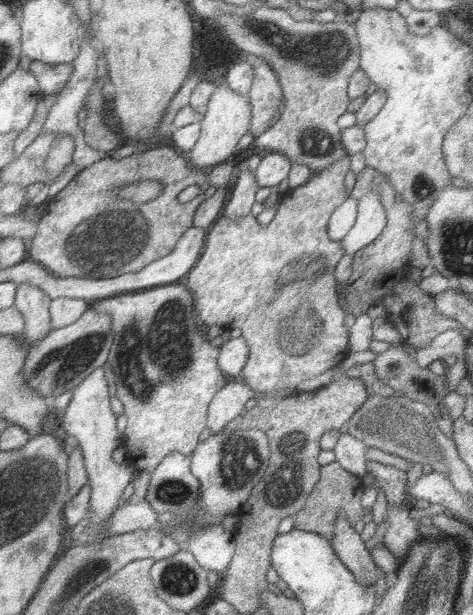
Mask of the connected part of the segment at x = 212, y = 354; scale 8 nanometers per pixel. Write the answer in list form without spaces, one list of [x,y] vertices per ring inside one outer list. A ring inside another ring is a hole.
[[[166,284],[144,292],[118,294],[106,300],[98,300],[92,304],[96,314],[108,314],[112,322],[112,348],[106,360],[106,366],[114,374],[116,380],[116,398],[124,404],[126,430],[122,432],[122,446],[126,448],[126,464],[136,472],[146,472],[152,476],[156,466],[164,460],[164,456],[172,452],[180,452],[190,456],[198,446],[198,436],[206,426],[208,406],[218,390],[224,388],[226,380],[218,368],[220,348],[210,346],[204,334],[200,334],[198,320],[192,310],[192,296],[186,286]]]

